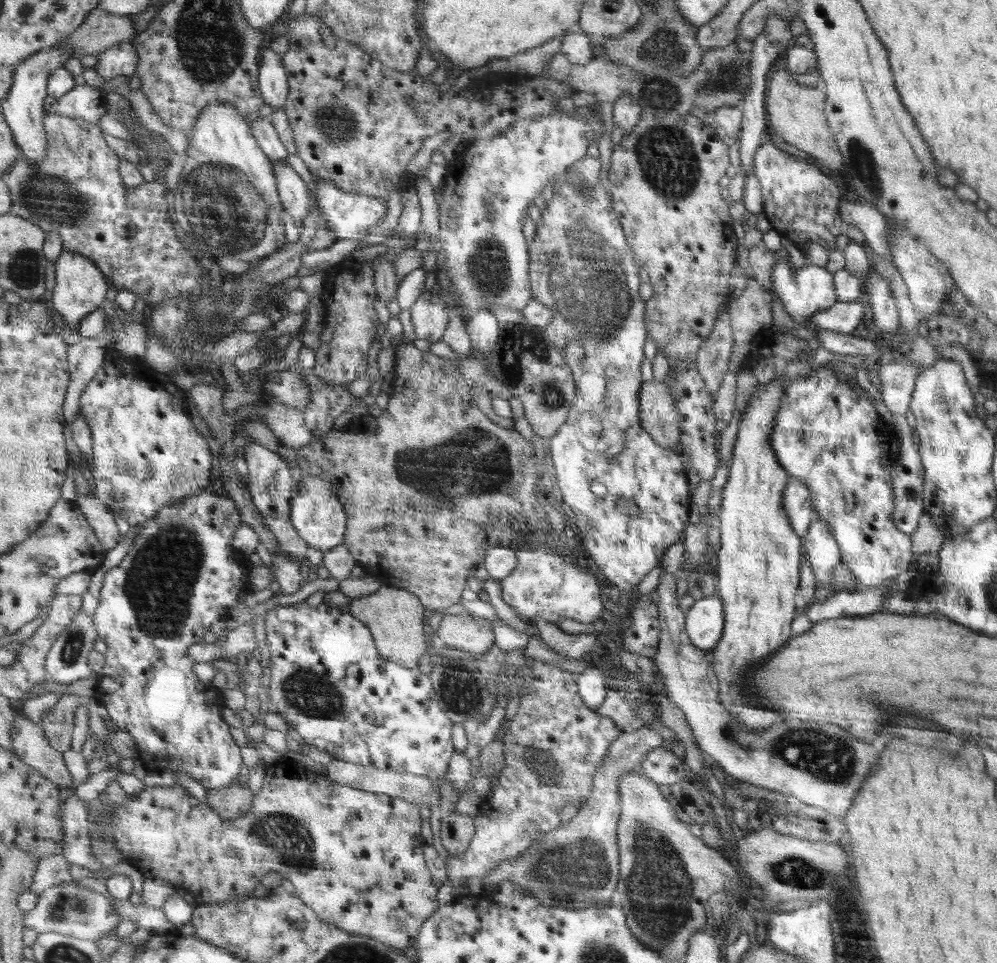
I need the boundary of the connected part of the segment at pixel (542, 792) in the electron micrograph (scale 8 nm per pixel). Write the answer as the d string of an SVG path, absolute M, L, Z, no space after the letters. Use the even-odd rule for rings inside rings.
M539 664L535 670L533 686L529 688L529 694L523 694L519 712L509 724L509 734L505 738L507 768L501 772L501 784L495 790L495 800L489 802L499 816L491 816L491 820L487 820L487 814L475 816L477 834L469 850L463 856L447 856L445 860L449 886L459 888L463 880L487 878L495 866L515 860L533 848L543 832L555 830L561 824L557 818L561 806L581 798L585 802L593 790L593 774L605 750L609 750L611 742L621 734L613 720L589 710L583 704L577 690L577 680L569 672L563 672L551 664ZM531 744L547 750L555 758L557 768L561 768L557 786L545 786L541 776L533 774L533 770L527 766L523 746Z

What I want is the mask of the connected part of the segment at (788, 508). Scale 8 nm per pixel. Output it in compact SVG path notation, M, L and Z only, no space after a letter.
M787 478L781 496L781 510L785 512L797 536L805 536L813 522L813 506L809 506L809 496L811 492L805 488L803 482L797 482L795 478Z

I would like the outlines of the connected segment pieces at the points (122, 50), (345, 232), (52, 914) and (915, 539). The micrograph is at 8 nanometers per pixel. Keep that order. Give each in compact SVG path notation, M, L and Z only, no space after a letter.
M121 42L111 50L97 54L97 58L99 62L95 66L95 72L103 80L111 80L115 76L131 78L135 74L135 68L139 66L139 54L133 42Z
M319 182L319 204L339 240L363 236L371 226L377 226L389 210L387 198L383 196L349 194L327 182Z
M75 882L63 886L49 888L41 894L37 908L31 910L29 914L23 914L23 926L27 930L33 930L37 934L47 934L47 932L57 932L65 936L75 936L81 940L101 940L101 936L109 934L111 930L117 928L119 924L119 914L117 910L109 904L109 900L101 894L95 894L87 886L75 886Z
M925 514L919 520L917 530L909 536L909 540L911 540L911 554L913 554L913 558L923 560L923 556L929 550L931 552L939 552L941 550L945 536L943 536L941 528L937 526L937 522L929 514Z

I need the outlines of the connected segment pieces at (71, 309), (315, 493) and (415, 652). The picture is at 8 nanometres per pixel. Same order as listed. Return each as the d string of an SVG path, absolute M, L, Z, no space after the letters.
M65 250L61 254L61 258L55 264L55 274L57 274L57 286L53 290L53 308L55 312L59 312L59 316L65 320L65 328L67 330L79 330L81 322L97 312L99 308L105 306L107 300L107 276L103 274L103 270L97 266L97 262L81 252L73 252L73 250Z
M303 476L303 482L299 484L299 496L291 500L291 520L297 532L307 540L307 544L321 554L333 552L339 546L345 544L345 534L349 528L349 518L345 512L345 506L337 500L335 486L319 476Z
M381 586L381 590L377 594L353 600L349 610L351 610L351 614L355 614L361 622L365 622L371 628L381 658L407 666L411 670L419 668L421 656L427 654L429 640L427 640L425 628L423 628L425 626L423 624L425 606L417 594L413 594L409 590Z

